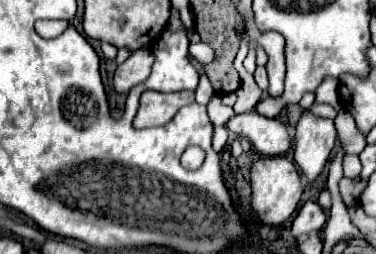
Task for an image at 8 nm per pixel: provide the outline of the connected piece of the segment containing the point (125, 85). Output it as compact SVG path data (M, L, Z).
M152 48L139 49L117 66L115 70L115 90L117 92L129 92L133 86L141 84L143 80L147 80L147 76L151 74L151 68L154 63L154 53Z

